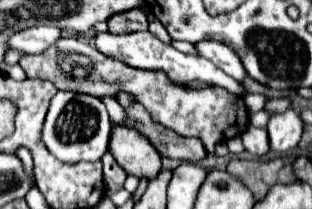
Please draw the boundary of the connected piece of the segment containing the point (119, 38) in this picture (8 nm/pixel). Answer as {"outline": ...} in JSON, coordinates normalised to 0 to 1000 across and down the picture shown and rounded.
{"outline":[[[449,148],[449,158],[404,158],[391,167],[362,167],[349,153],[311,158],[304,187],[311,234],[333,263],[349,263],[365,282],[429,321],[429,330],[468,330],[468,340],[526,340],[538,359],[538,378],[558,407],[603,407],[622,378],[641,378],[647,397],[667,407],[705,407],[718,426],[731,426],[737,445],[756,445],[763,464],[788,455],[788,426],[776,397],[750,388],[737,359],[724,359],[712,330],[699,330],[692,311],[673,311],[673,292],[660,292],[654,273],[635,263],[590,263],[577,244],[564,244],[551,215],[526,215],[519,196],[506,196],[481,148]]]}

